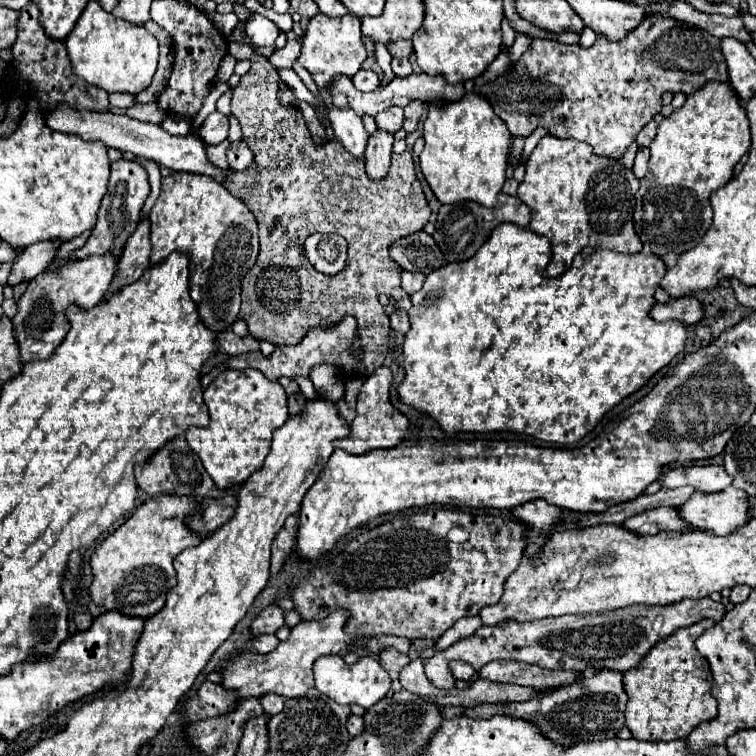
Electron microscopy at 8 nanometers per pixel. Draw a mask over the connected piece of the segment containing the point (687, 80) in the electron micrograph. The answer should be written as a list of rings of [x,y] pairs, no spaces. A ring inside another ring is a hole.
[[[657,14],[647,16],[639,30],[631,32],[621,42],[607,42],[607,38],[599,36],[591,48],[581,48],[579,44],[565,46],[551,40],[533,40],[521,60],[507,74],[485,82],[479,94],[487,98],[495,114],[505,122],[511,138],[527,138],[535,128],[543,126],[551,136],[587,142],[593,146],[593,152],[597,156],[619,160],[627,152],[629,144],[635,142],[639,130],[647,122],[651,122],[657,112],[661,112],[663,92],[683,92],[685,96],[689,96],[711,80],[729,80],[719,40],[709,32],[695,28],[693,24]]]

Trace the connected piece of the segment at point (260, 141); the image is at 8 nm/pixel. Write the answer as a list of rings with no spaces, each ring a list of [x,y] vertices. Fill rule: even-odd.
[[[229,42],[229,54],[233,54],[237,60],[251,60],[251,70],[241,78],[241,84],[233,90],[231,114],[241,124],[243,140],[253,152],[253,162],[243,172],[229,174],[223,186],[253,212],[259,224],[261,238],[261,250],[255,260],[255,266],[243,278],[241,318],[247,322],[249,334],[255,340],[267,340],[273,346],[295,346],[307,336],[311,328],[331,328],[339,324],[345,314],[357,314],[357,336],[361,356],[359,362],[367,374],[373,374],[379,366],[383,366],[389,342],[389,316],[377,300],[379,294],[393,294],[399,308],[411,308],[409,294],[399,288],[401,268],[391,260],[389,246],[403,236],[423,230],[431,216],[431,208],[427,206],[421,184],[415,178],[413,156],[407,150],[403,154],[393,154],[387,176],[379,182],[369,178],[365,172],[363,158],[351,156],[337,140],[327,142],[325,146],[315,146],[301,110],[279,104],[279,76],[267,58],[255,54],[253,48],[243,42]],[[313,232],[335,232],[349,242],[347,266],[339,274],[327,276],[317,272],[309,264],[303,250],[303,242]]]

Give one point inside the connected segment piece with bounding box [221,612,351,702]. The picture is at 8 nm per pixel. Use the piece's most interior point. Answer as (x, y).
(287, 671)

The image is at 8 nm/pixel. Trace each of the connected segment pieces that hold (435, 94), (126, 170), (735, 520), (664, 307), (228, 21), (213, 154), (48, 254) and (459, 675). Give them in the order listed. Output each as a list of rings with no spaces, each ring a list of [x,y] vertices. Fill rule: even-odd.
[[[411,74],[411,76],[407,76],[407,78],[393,78],[389,84],[385,84],[385,86],[379,86],[375,92],[371,92],[371,94],[363,94],[363,92],[359,92],[359,90],[355,90],[353,88],[353,82],[349,80],[349,78],[339,78],[339,80],[335,80],[335,84],[331,84],[331,86],[327,86],[327,92],[330,96],[335,96],[335,94],[339,94],[339,92],[343,92],[347,98],[349,98],[349,108],[353,108],[359,116],[377,116],[379,112],[383,112],[383,110],[387,110],[387,108],[391,108],[391,106],[407,106],[411,100],[435,100],[435,98],[441,98],[441,100],[449,100],[449,102],[455,102],[455,100],[459,100],[463,94],[465,94],[465,88],[461,86],[461,84],[457,84],[457,86],[453,86],[453,84],[447,84],[447,82],[443,82],[443,76],[427,76],[427,74]]]
[[[119,160],[111,164],[111,178],[109,178],[109,186],[107,192],[101,200],[101,208],[99,208],[99,218],[97,224],[93,228],[93,234],[89,236],[87,244],[79,250],[75,250],[73,256],[67,258],[55,258],[47,270],[57,270],[59,266],[63,266],[69,260],[81,260],[87,256],[101,256],[101,254],[113,254],[113,256],[121,256],[123,248],[127,244],[127,238],[135,232],[137,224],[139,224],[139,214],[143,208],[143,202],[149,196],[149,182],[147,182],[147,172],[139,162],[129,162],[129,160]]]
[[[727,488],[715,494],[693,492],[691,498],[679,506],[679,518],[697,530],[709,530],[719,536],[735,532],[743,526],[747,516],[747,494],[737,488]]]
[[[683,296],[679,300],[669,300],[665,304],[655,304],[649,310],[649,316],[653,316],[657,322],[665,320],[679,320],[685,322],[687,326],[699,324],[703,316],[703,308],[699,308],[699,300],[693,296]]]
[[[215,12],[209,15],[208,18],[225,36],[229,36],[238,24],[238,18],[234,12],[227,14],[219,14]]]
[[[225,140],[225,142],[217,144],[217,146],[207,146],[207,158],[209,158],[209,162],[211,162],[213,166],[221,168],[223,172],[229,170],[229,164],[227,164],[227,158],[225,158],[225,152],[227,152],[229,144],[231,144],[231,142]]]
[[[47,240],[43,244],[31,244],[31,248],[25,248],[17,258],[17,262],[13,264],[7,284],[17,286],[21,282],[33,280],[55,258],[55,252],[59,250],[61,244],[63,244],[61,240]]]
[[[451,662],[449,670],[455,680],[471,680],[475,674],[475,670],[467,662]]]

